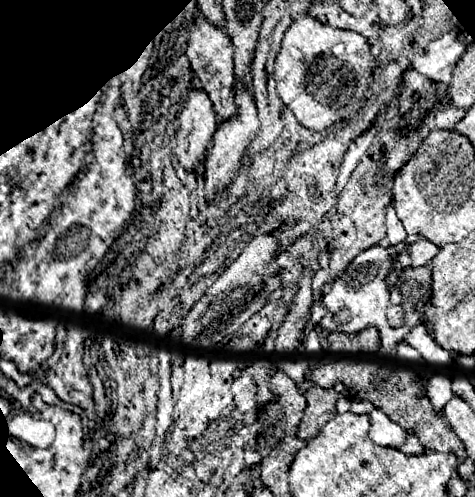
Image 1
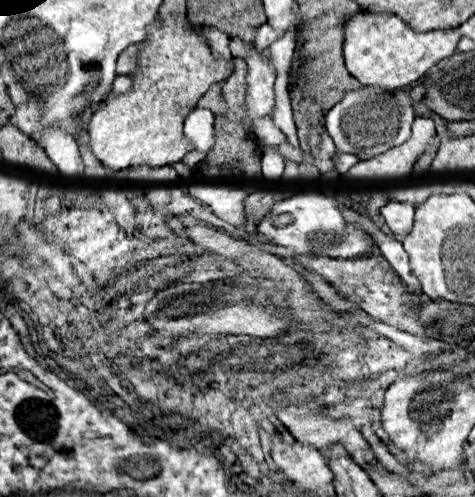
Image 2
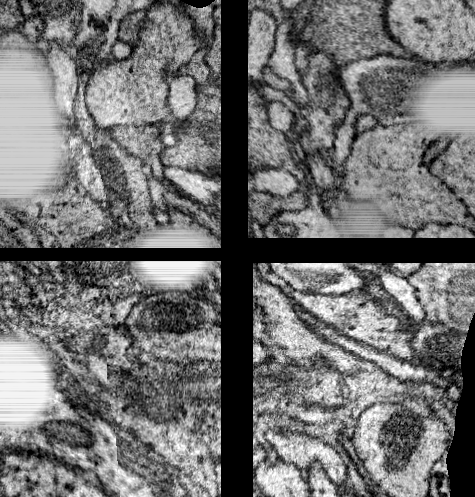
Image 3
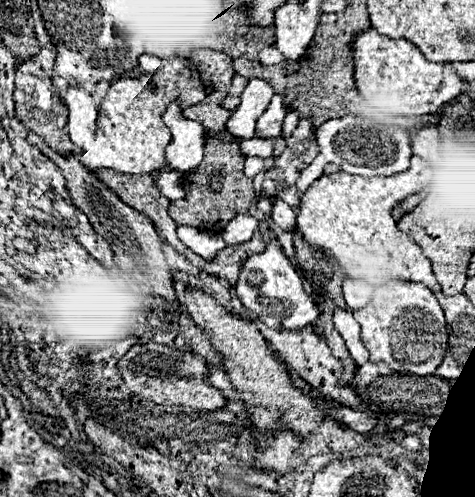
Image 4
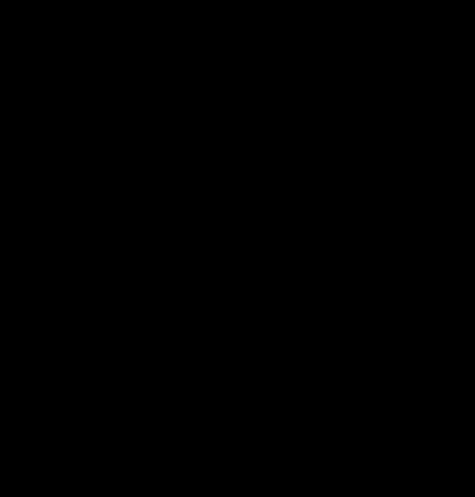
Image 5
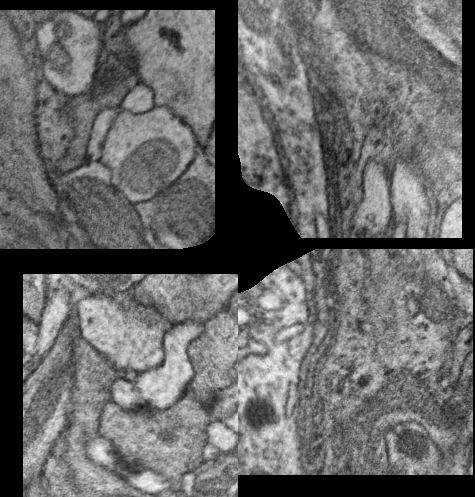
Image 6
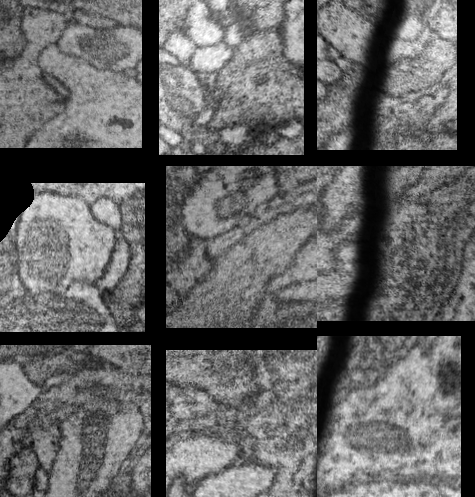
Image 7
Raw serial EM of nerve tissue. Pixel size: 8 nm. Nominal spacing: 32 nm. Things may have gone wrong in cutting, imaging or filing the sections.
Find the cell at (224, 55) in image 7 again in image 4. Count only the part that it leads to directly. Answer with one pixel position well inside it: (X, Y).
(252, 147)

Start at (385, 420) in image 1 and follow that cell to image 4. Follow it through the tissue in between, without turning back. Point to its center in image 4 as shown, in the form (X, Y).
(184, 152)

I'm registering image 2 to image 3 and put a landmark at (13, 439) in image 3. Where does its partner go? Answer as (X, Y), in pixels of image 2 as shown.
(83, 480)

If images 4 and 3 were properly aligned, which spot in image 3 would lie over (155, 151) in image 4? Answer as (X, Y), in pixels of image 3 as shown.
(154, 105)

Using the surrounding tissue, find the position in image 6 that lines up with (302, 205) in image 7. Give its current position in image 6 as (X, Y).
(11, 21)

